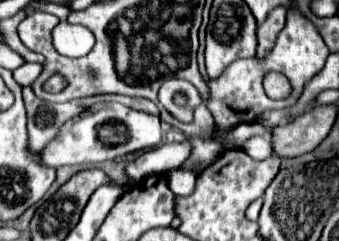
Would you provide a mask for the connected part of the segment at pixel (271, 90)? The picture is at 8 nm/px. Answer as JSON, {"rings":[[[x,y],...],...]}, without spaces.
{"rings":[[[266,72],[262,84],[264,84],[264,92],[274,100],[280,100],[290,94],[290,82],[286,82],[286,76],[282,76],[282,74]]]}

